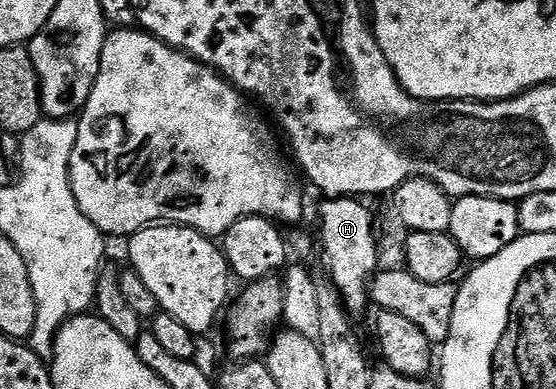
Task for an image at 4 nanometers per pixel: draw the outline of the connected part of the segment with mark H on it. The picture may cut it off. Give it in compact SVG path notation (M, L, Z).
M330 196L325 199L326 203L322 206L322 238L320 234L320 242L326 245L326 262L330 265L329 277L332 279L334 287L338 290L339 297L342 298L343 305L346 306L347 314L351 316L357 316L357 314L362 314L366 310L366 305L369 307L371 305L372 299L370 297L370 283L372 281L372 276L379 273L380 265L378 266L378 242L374 239L374 218L370 215L370 210L365 206L365 201L359 200L354 196Z

